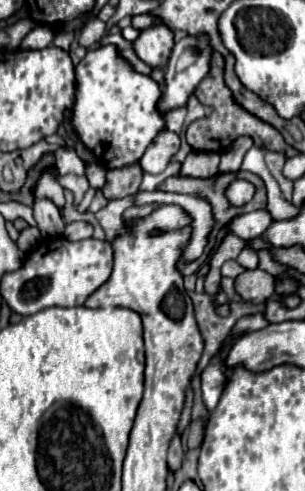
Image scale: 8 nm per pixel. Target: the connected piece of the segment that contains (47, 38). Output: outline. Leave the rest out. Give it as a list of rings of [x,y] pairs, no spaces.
[[[38,25],[36,29],[32,29],[24,41],[22,41],[22,49],[44,49],[48,45],[52,45],[54,39],[54,27],[52,25]]]

